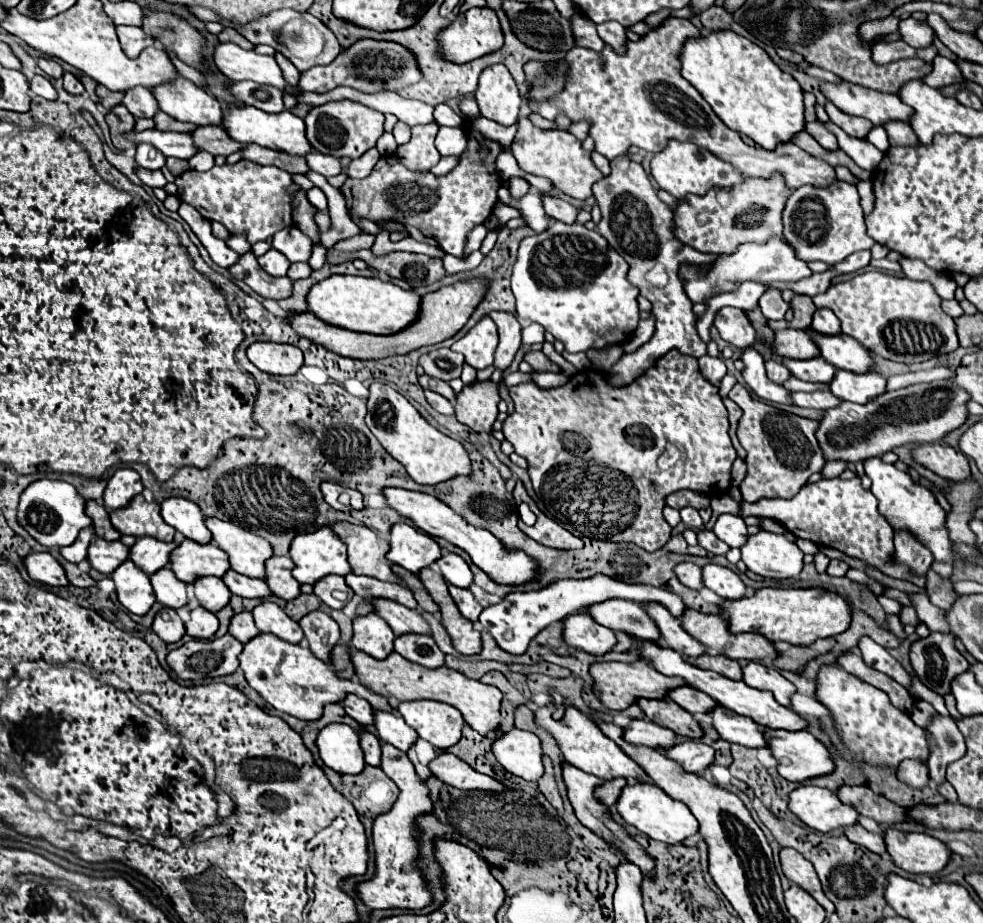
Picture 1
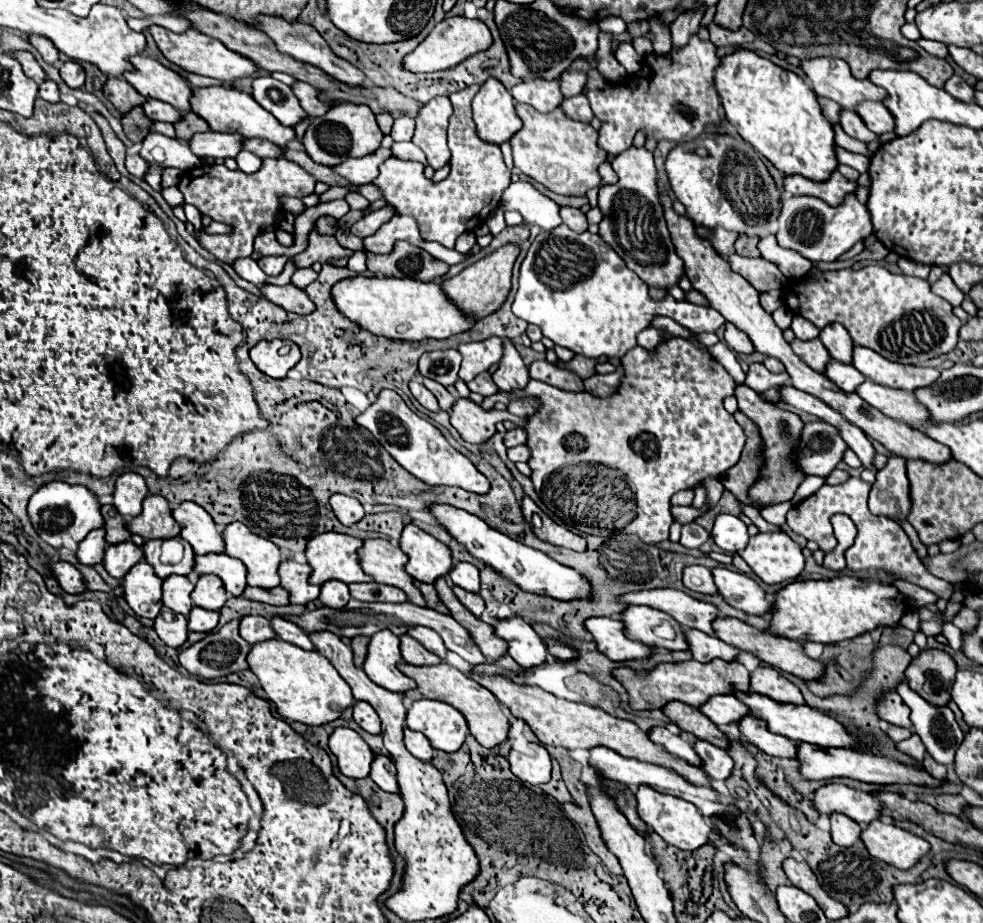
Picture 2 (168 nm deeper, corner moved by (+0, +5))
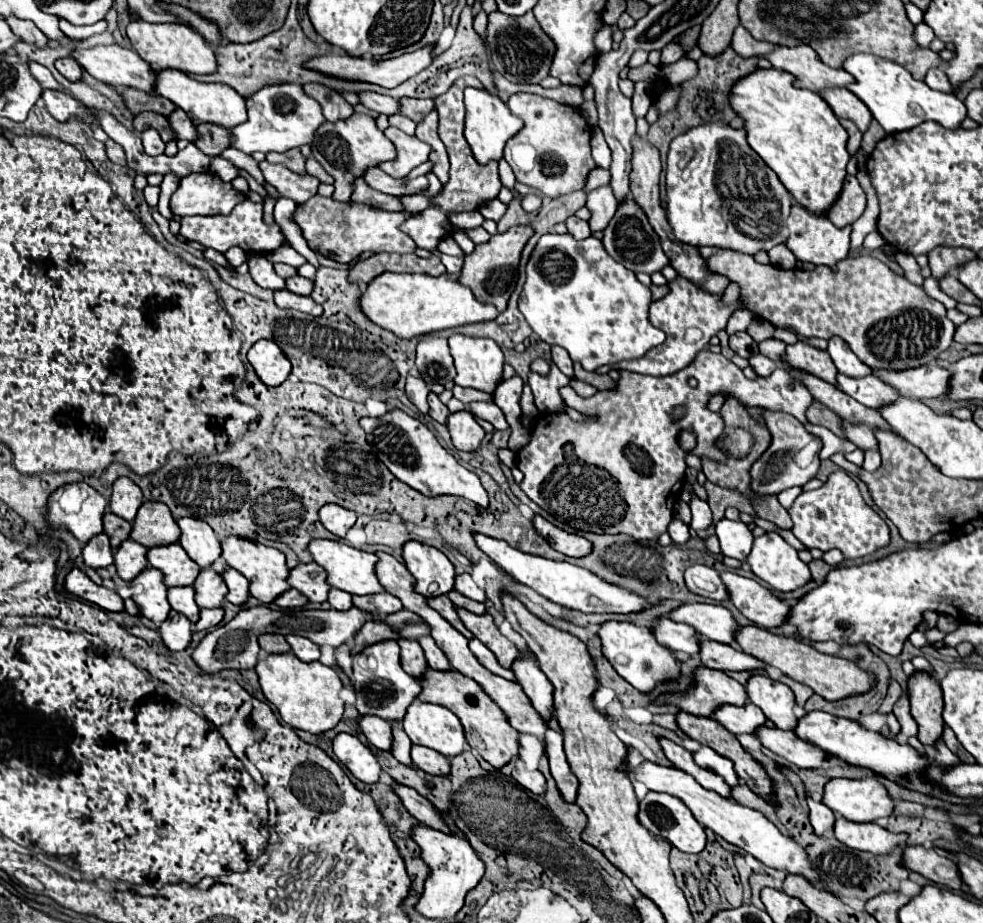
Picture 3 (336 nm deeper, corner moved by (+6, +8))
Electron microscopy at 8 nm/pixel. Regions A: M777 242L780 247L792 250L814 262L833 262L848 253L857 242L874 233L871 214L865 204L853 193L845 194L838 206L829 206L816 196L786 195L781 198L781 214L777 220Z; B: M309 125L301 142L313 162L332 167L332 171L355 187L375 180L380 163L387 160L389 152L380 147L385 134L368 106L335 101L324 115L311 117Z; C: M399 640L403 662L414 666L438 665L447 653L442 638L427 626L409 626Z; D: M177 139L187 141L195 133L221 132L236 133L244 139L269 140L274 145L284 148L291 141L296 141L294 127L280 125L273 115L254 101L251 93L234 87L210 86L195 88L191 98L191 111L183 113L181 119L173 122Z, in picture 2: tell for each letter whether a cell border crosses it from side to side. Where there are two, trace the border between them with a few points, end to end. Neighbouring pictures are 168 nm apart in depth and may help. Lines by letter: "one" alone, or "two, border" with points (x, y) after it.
A: one
B: two, border (381, 148), (365, 155), (347, 157), (343, 161), (331, 166)
C: two, border (407, 632), (424, 646), (441, 659)
D: two, border (191, 111), (199, 115), (207, 123), (210, 130)

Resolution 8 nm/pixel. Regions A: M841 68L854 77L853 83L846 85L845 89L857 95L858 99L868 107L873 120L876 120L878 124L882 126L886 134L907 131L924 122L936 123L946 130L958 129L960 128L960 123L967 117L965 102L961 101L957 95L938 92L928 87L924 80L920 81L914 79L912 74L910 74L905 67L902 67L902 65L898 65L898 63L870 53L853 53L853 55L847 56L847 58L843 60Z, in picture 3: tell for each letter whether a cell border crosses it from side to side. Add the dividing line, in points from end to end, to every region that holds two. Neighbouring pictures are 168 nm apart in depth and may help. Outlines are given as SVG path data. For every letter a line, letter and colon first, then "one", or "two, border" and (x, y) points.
A: one

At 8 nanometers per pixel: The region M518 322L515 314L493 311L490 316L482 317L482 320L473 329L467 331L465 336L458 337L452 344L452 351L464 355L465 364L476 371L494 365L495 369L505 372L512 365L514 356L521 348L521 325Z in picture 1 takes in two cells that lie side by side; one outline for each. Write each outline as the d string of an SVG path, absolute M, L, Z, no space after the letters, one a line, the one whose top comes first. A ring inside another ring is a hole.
M493 311L490 319L497 325L499 343L494 354L494 367L505 372L512 365L514 356L521 348L521 325L515 314Z
M485 316L465 336L458 337L451 348L464 355L465 364L478 371L493 365L497 343L497 325Z

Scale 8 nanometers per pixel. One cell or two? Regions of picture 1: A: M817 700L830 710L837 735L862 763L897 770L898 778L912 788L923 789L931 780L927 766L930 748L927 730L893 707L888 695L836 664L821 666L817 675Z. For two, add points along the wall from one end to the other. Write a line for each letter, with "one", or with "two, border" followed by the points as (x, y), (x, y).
A: two, border (926, 762), (917, 758), (905, 758), (898, 765), (898, 770)

